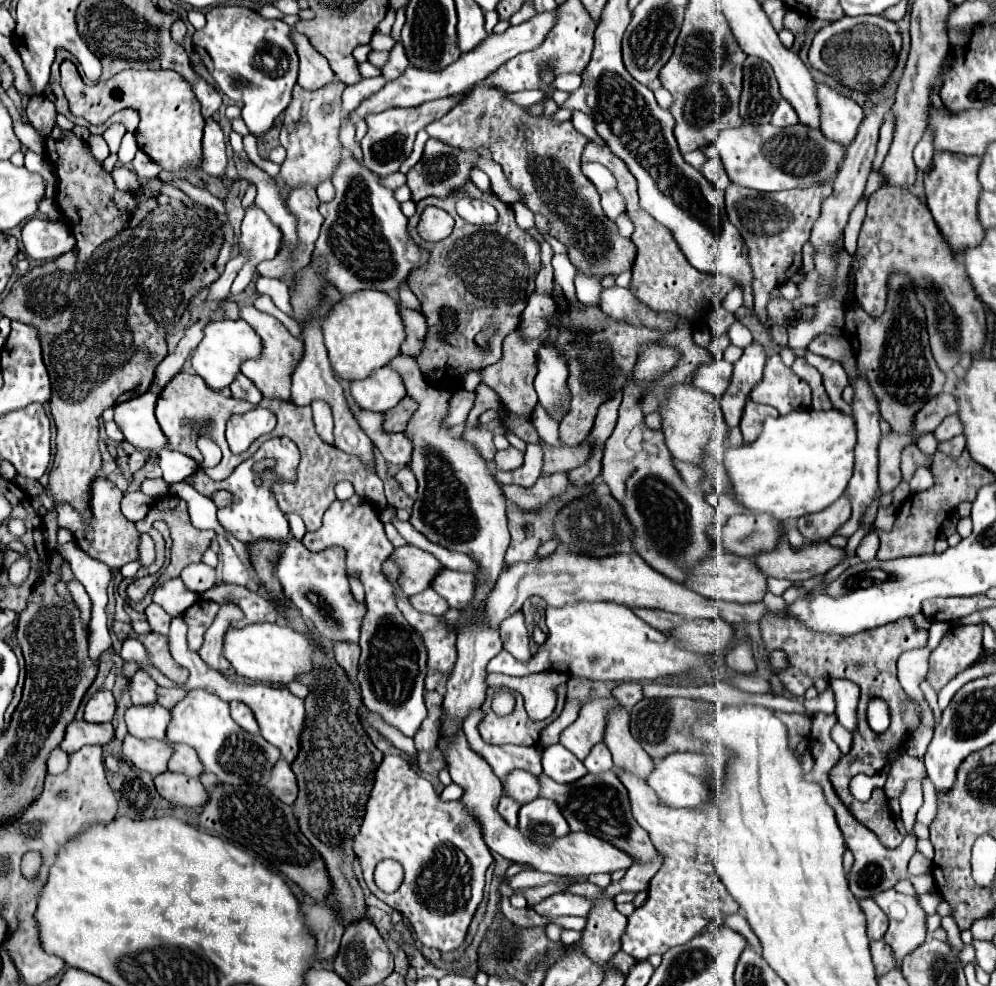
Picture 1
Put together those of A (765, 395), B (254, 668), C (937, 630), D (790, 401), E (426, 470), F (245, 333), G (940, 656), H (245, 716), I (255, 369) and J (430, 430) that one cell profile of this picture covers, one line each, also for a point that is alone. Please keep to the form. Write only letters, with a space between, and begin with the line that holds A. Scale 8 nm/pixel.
A D
B
C
E J
F
G
H
I

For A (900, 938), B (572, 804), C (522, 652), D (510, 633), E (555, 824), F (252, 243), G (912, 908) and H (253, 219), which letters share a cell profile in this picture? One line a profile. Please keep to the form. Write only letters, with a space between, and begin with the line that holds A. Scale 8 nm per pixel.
A G
B
C D
E
F H

